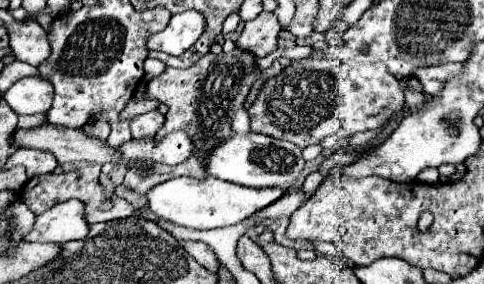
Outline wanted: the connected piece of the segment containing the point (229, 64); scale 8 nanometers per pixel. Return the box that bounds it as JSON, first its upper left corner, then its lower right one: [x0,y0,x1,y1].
[146,48,260,150]

